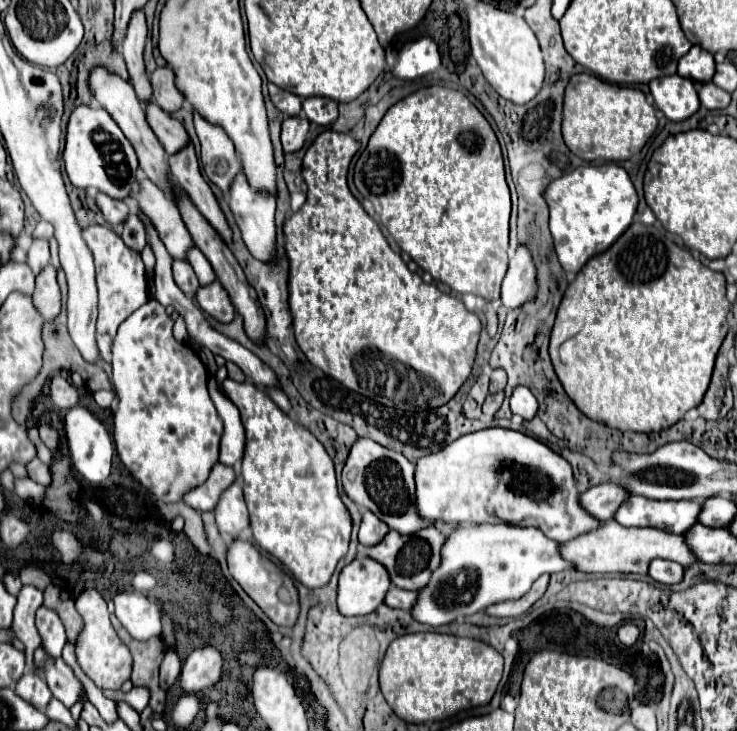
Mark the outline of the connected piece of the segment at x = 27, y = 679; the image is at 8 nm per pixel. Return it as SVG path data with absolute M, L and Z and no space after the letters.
M25 671L23 677L15 685L17 695L21 695L25 701L33 703L39 711L43 711L51 699L51 691L45 683L45 679L37 671Z

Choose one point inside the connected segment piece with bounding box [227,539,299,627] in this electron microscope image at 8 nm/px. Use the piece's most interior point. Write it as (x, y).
(263, 581)

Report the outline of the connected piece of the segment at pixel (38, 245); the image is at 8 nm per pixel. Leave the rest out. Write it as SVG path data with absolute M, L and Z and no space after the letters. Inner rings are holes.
M33 239L27 263L35 275L49 263L49 241L47 239Z

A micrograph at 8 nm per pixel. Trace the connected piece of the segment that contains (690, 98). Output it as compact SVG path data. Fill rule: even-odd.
M667 75L649 83L655 105L669 121L685 121L699 109L699 97L691 79Z

